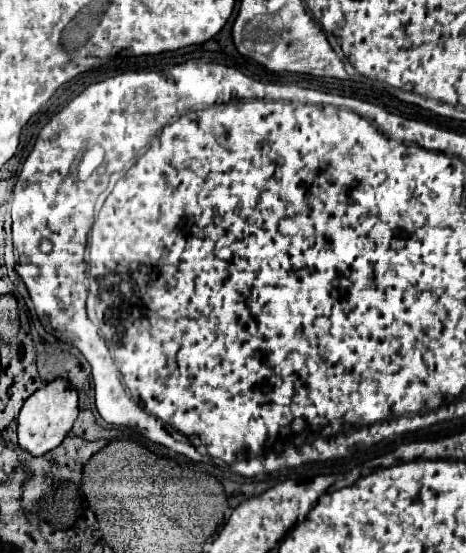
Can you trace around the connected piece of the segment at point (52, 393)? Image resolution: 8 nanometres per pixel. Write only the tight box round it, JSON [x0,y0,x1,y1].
[17,378,79,456]

